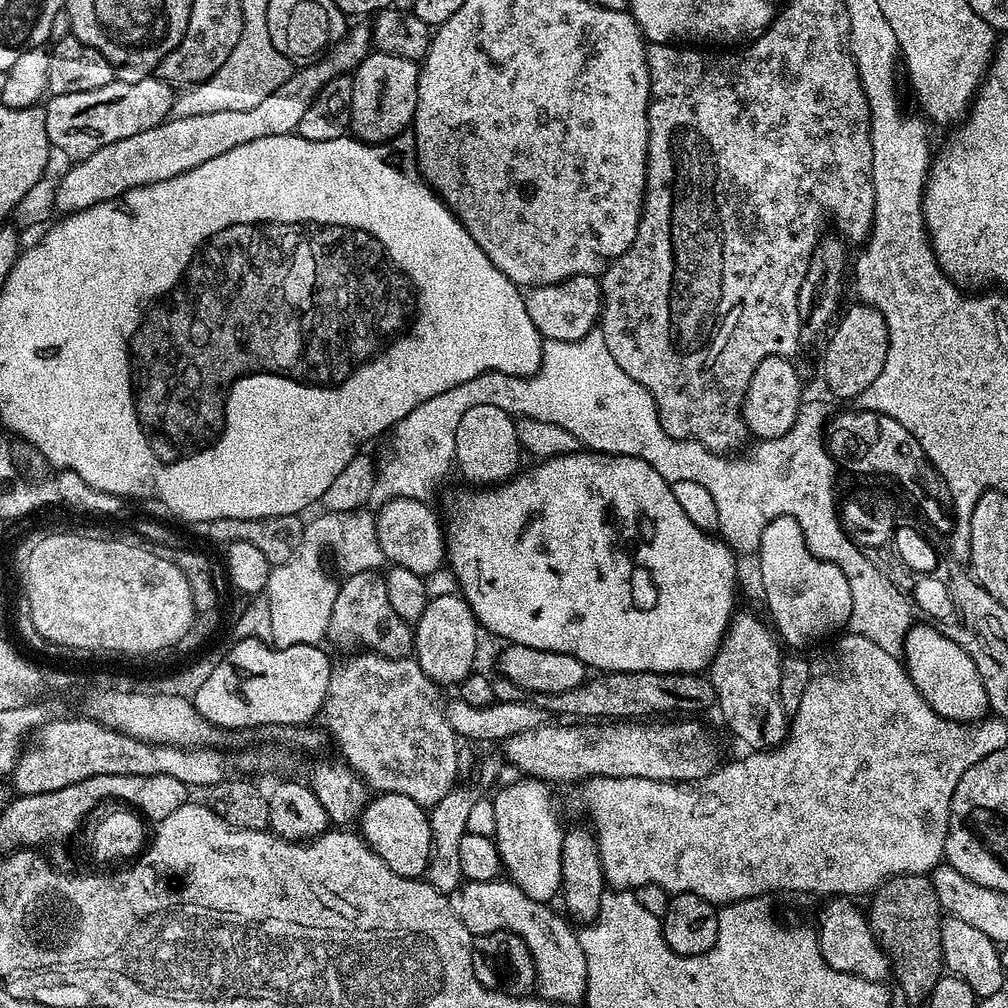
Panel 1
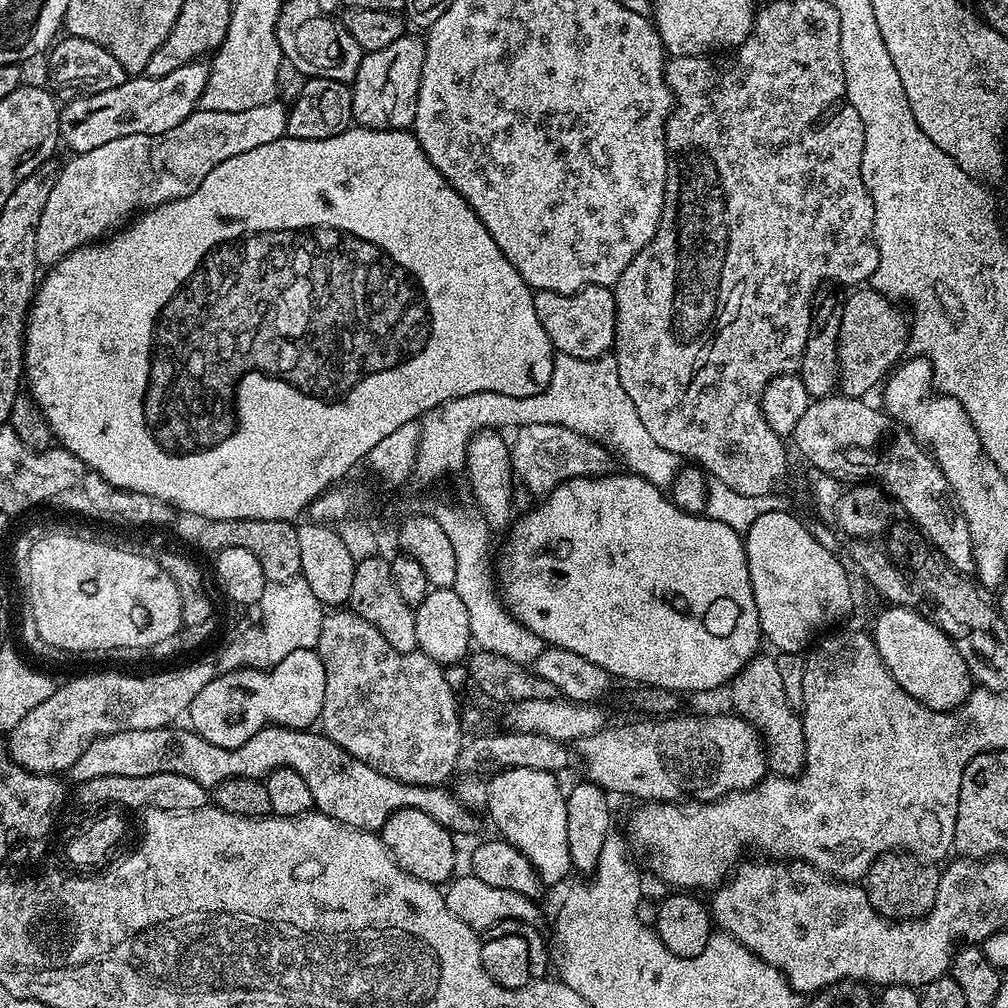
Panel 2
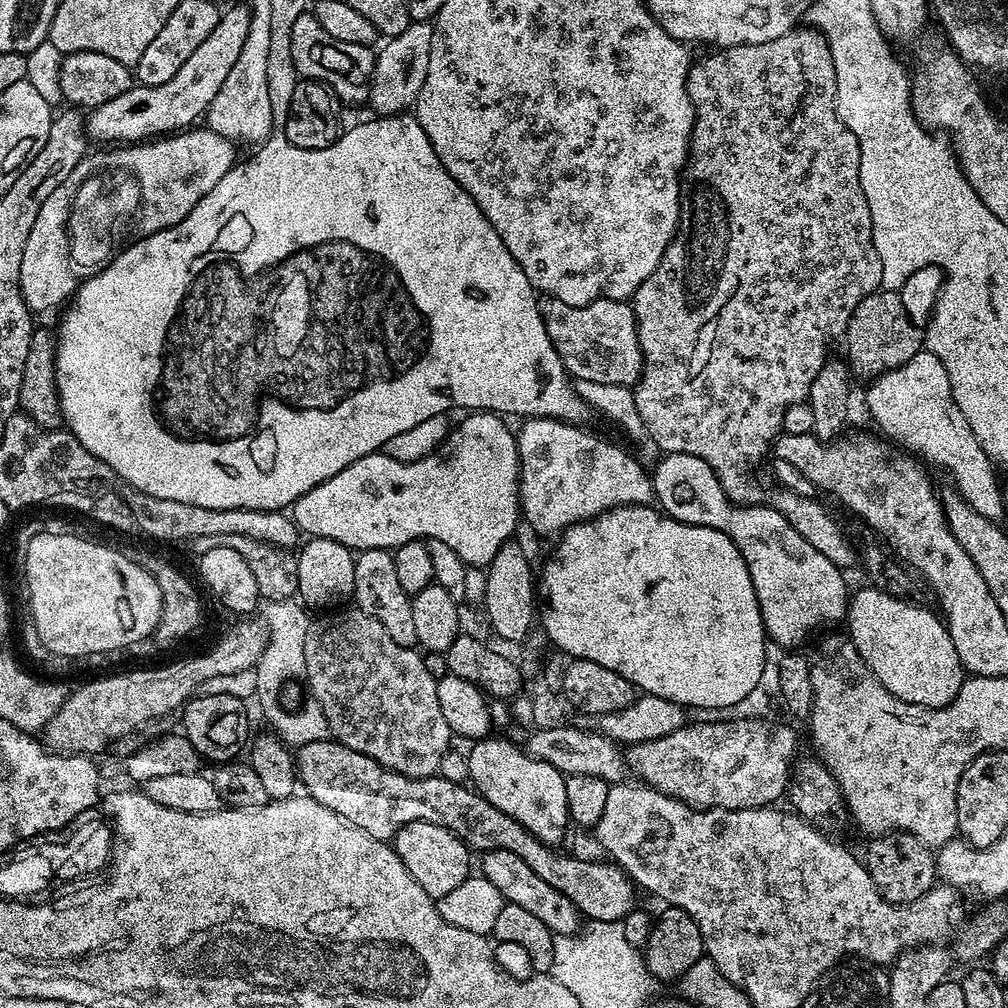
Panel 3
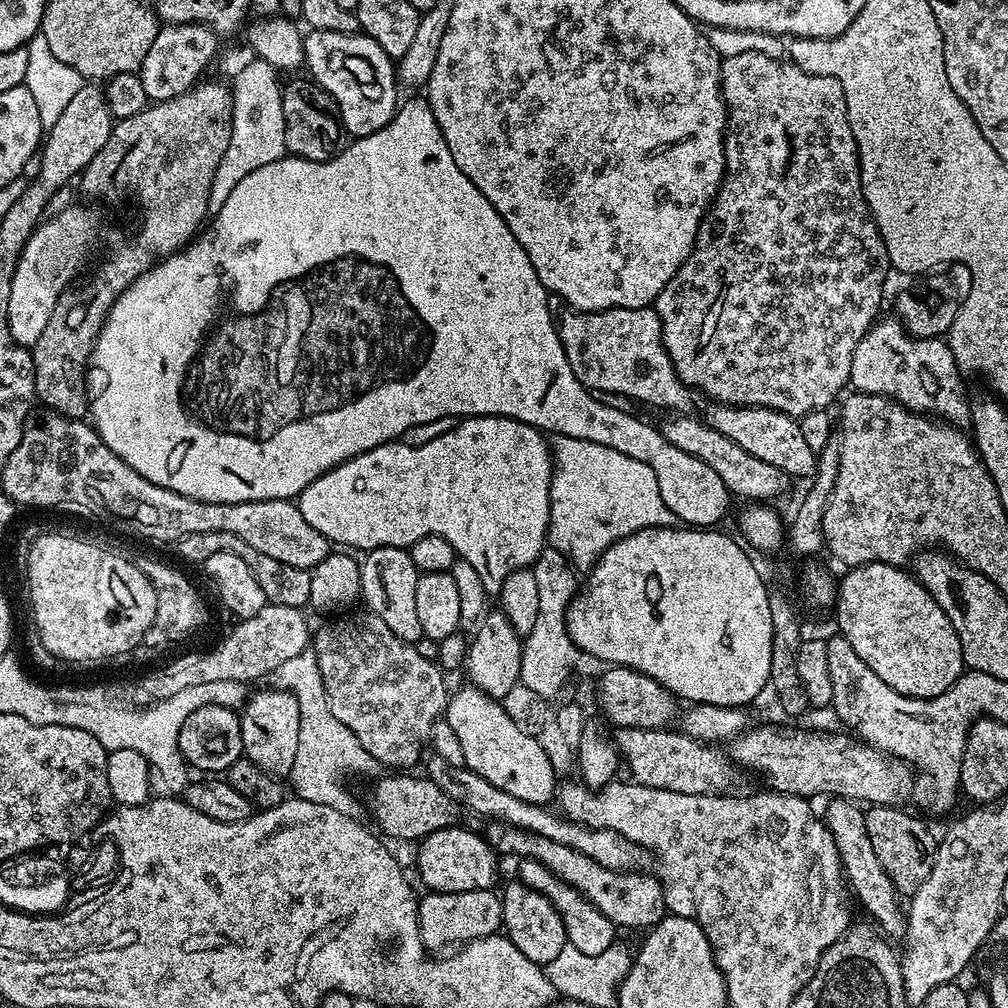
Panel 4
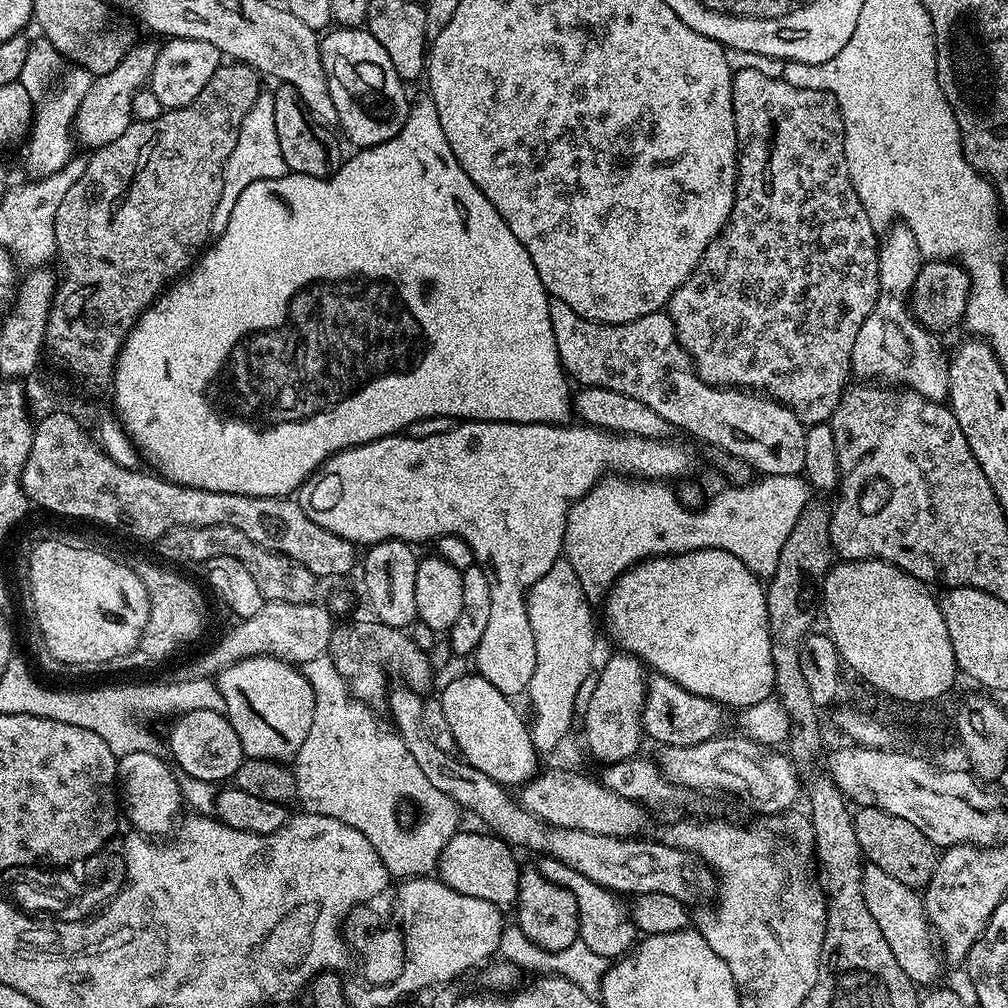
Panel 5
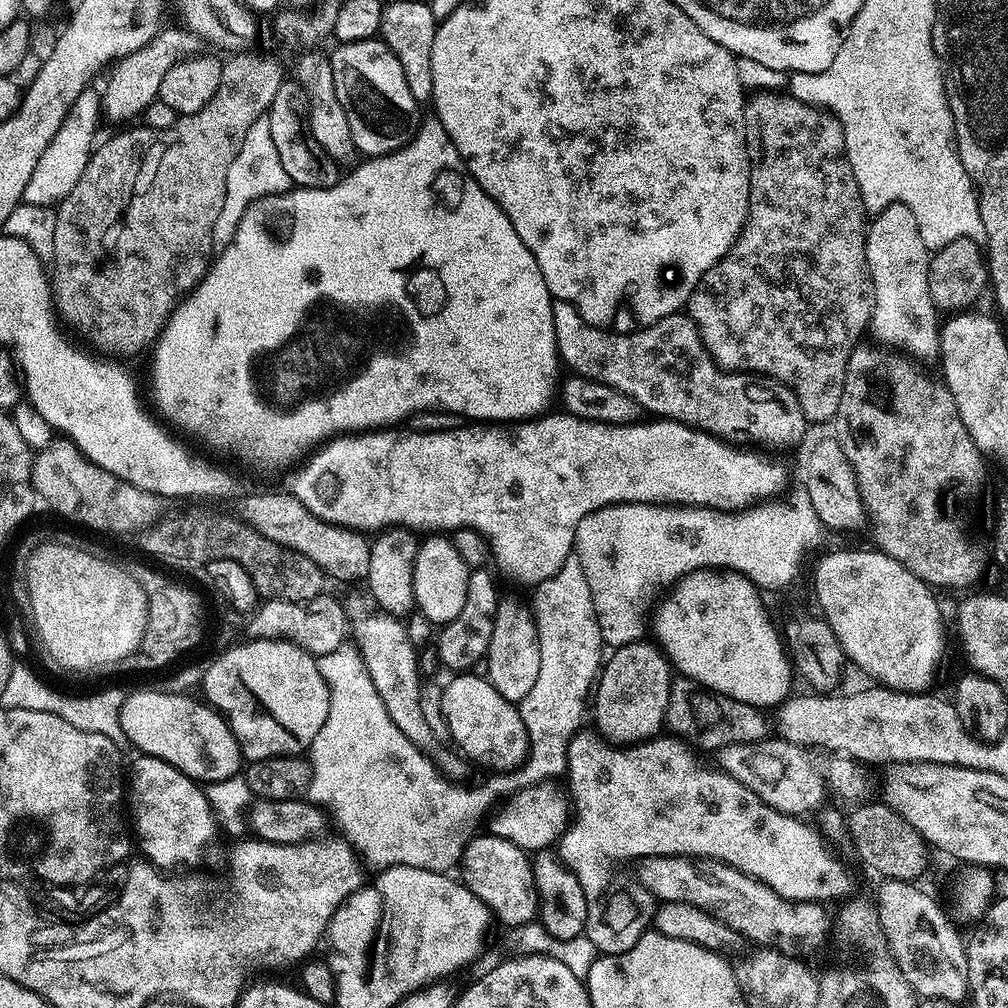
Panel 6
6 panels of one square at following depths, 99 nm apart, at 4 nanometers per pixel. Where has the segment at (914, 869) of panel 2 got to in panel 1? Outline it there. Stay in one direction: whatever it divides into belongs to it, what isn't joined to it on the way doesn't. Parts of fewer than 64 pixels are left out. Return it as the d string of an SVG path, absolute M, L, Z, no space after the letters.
M927 875L893 876L871 893L871 900L872 905L866 908L868 925L887 955L901 994L908 1000L927 1001L930 990L946 972L940 941L942 909L931 879Z

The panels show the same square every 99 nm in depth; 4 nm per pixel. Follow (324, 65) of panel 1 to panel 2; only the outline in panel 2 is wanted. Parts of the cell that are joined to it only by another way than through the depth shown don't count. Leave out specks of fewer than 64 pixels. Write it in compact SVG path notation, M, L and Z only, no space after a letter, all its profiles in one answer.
M273 98L267 104L259 104L241 112L197 110L178 122L174 130L166 130L166 134L130 134L126 138L114 138L114 142L106 142L106 146L94 146L94 150L73 155L73 160L65 168L59 169L53 190L42 210L40 224L36 228L37 261L50 266L85 242L93 241L99 232L107 233L115 229L121 223L120 212L129 217L137 210L157 208L160 204L169 204L171 200L180 200L189 196L204 175L214 166L226 162L226 158L246 154L246 150L254 150L254 146L266 146L266 142L285 139L288 108L280 105L278 100Z

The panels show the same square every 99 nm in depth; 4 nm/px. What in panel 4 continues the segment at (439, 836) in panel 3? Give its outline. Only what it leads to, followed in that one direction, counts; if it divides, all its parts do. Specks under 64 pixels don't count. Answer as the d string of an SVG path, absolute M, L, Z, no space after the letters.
M453 826L432 832L419 841L415 871L420 871L420 880L425 889L434 892L469 892L479 888L491 889L496 880L497 853L483 835L468 828Z

